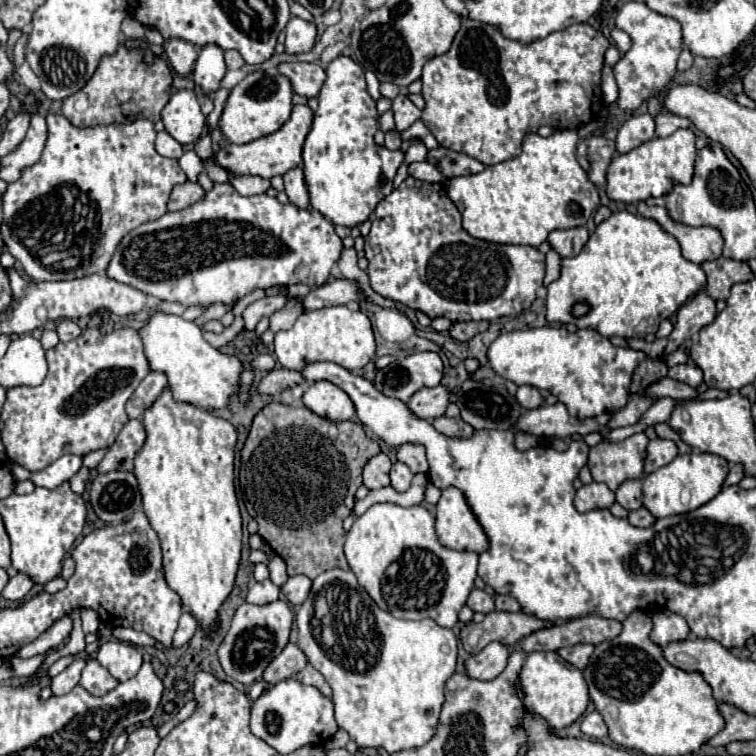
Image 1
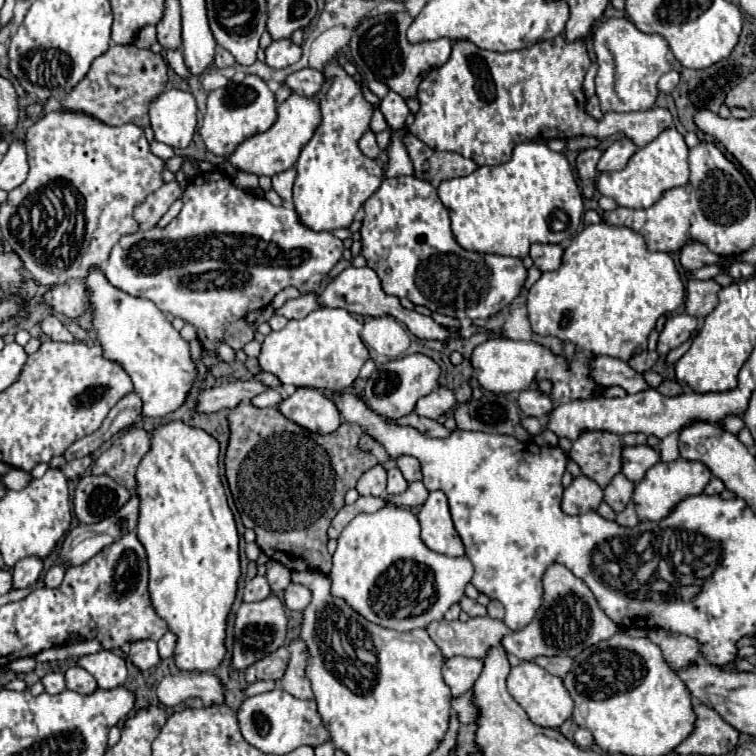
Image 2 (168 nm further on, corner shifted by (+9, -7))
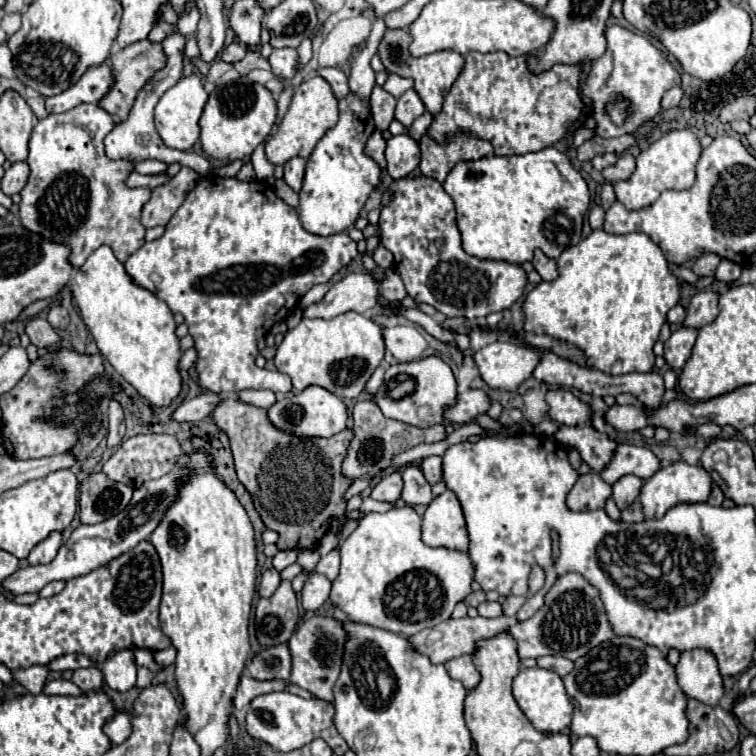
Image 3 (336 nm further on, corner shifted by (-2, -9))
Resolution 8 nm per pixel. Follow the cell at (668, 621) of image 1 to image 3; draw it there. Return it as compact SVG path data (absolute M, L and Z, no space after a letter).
M690 650L680 656L676 666L678 684L688 698L716 706L724 696L718 662L706 650Z

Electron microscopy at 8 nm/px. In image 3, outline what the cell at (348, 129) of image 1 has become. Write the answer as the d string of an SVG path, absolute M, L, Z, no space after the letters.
M356 94L340 100L340 120L316 144L306 164L306 178L300 190L298 216L302 226L318 236L330 236L354 226L364 202L380 182L380 166L364 154L364 142L374 132L370 106Z

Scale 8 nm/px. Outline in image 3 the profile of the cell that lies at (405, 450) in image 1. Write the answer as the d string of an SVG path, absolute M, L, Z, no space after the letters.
M430 456L430 458L424 458L422 460L422 470L424 470L424 476L430 484L436 484L442 480L442 458L440 456Z

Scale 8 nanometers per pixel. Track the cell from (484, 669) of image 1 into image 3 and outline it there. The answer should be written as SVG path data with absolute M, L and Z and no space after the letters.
M458 656L452 658L448 662L444 662L448 674L454 680L460 680L464 684L466 690L472 690L472 686L476 686L476 682L480 682L480 674L478 670L472 666L472 658L470 656Z

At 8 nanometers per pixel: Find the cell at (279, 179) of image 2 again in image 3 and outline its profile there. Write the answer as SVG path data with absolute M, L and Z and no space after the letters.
M300 156L290 158L284 164L284 180L292 190L300 190L302 188L302 180L304 180L304 168L306 168L306 160Z

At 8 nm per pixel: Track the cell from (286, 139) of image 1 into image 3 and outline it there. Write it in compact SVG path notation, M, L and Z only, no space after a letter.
M312 76L310 80L304 80L296 88L290 108L288 108L284 120L280 122L278 130L266 142L268 160L272 164L284 164L292 156L308 158L310 152L314 150L316 142L326 134L326 130L336 126L336 122L338 122L338 100L336 100L330 84L322 76Z

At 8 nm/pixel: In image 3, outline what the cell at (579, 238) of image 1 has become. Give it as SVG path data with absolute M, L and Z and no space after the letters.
M540 250L534 252L532 266L534 266L534 270L542 276L542 280L548 280L548 282L550 282L552 278L556 278L556 262L554 262L552 258L544 256Z

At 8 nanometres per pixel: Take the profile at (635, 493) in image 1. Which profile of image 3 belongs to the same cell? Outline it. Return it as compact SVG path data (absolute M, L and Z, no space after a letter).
M622 476L618 482L612 484L612 498L616 502L616 506L622 510L626 506L630 506L642 488L642 480L636 476Z

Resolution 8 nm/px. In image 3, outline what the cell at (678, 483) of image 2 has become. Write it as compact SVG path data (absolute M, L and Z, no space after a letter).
M678 460L670 466L660 468L654 476L650 476L644 482L644 486L640 490L640 502L642 502L646 518L662 518L676 504L706 502L706 498L710 496L710 490L712 490L712 480L710 480L710 474L702 466L690 466L682 460Z

